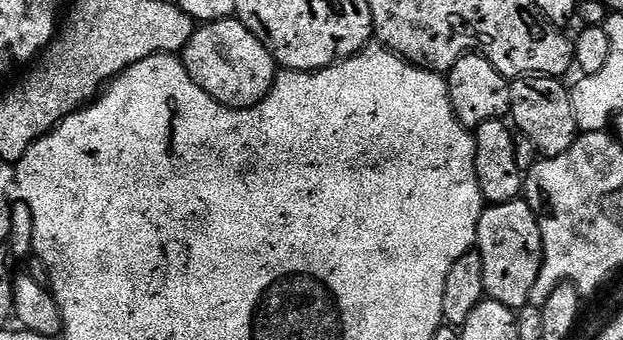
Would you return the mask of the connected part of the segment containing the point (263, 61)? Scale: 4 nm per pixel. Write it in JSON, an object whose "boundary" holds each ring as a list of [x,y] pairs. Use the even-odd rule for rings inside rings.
{"boundary":[[[210,21],[194,28],[183,50],[183,60],[191,79],[219,103],[232,109],[250,109],[269,93],[279,66],[268,47],[242,21]]]}

